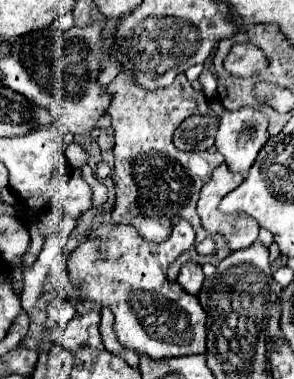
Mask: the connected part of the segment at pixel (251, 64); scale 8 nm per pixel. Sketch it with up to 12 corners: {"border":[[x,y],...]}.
{"border":[[235,44],[225,64],[231,74],[251,78],[267,66],[265,52]]}

